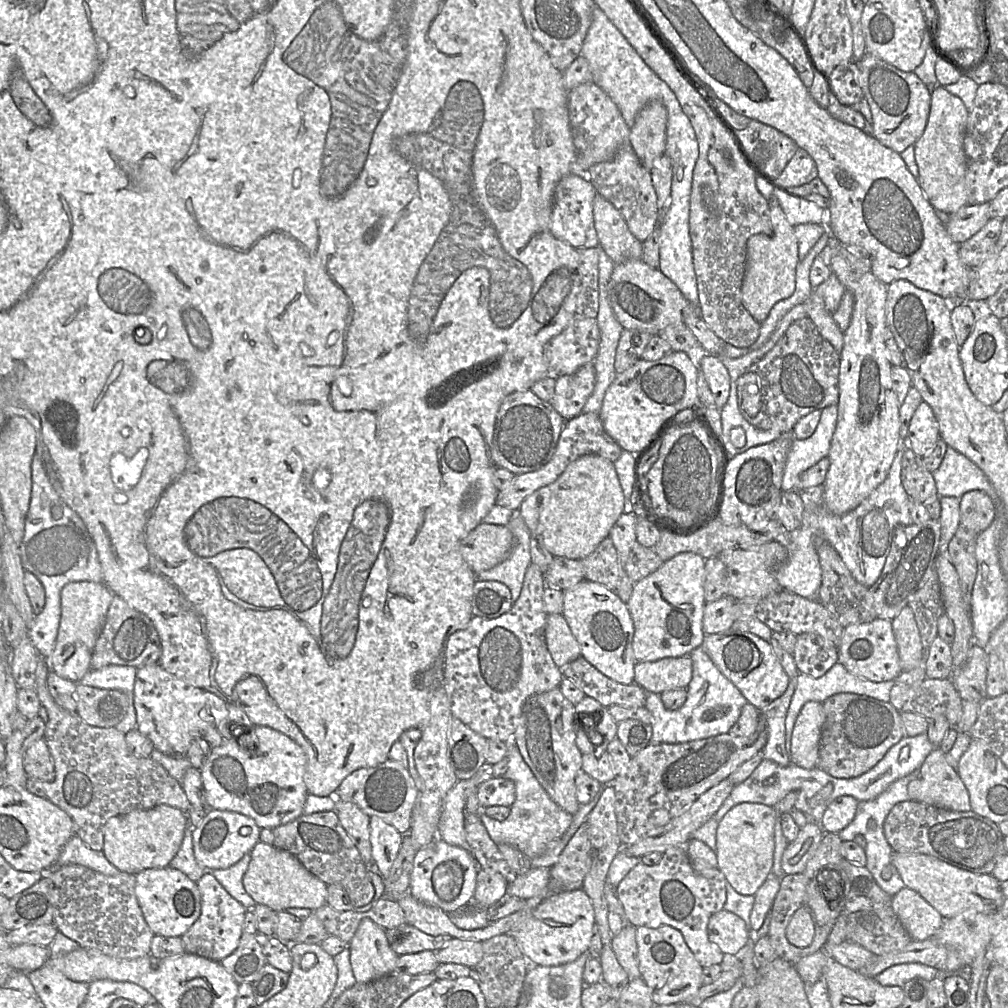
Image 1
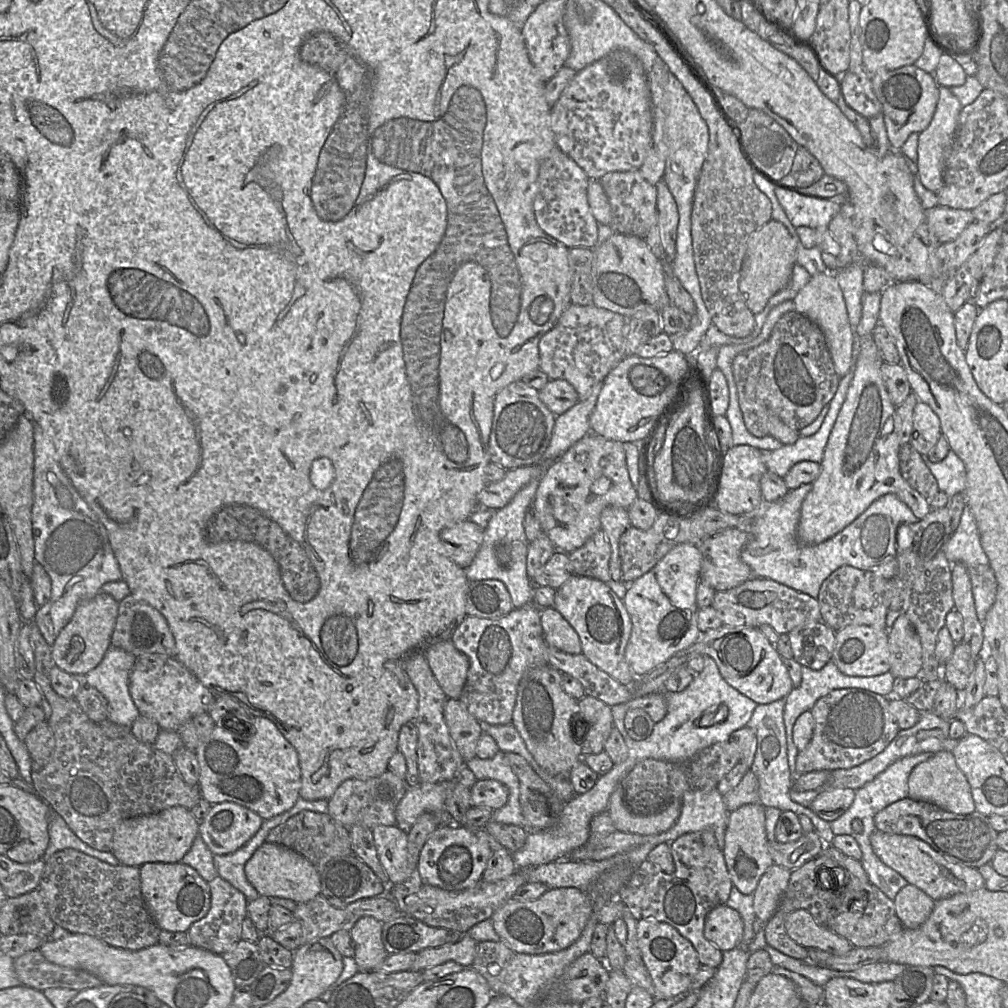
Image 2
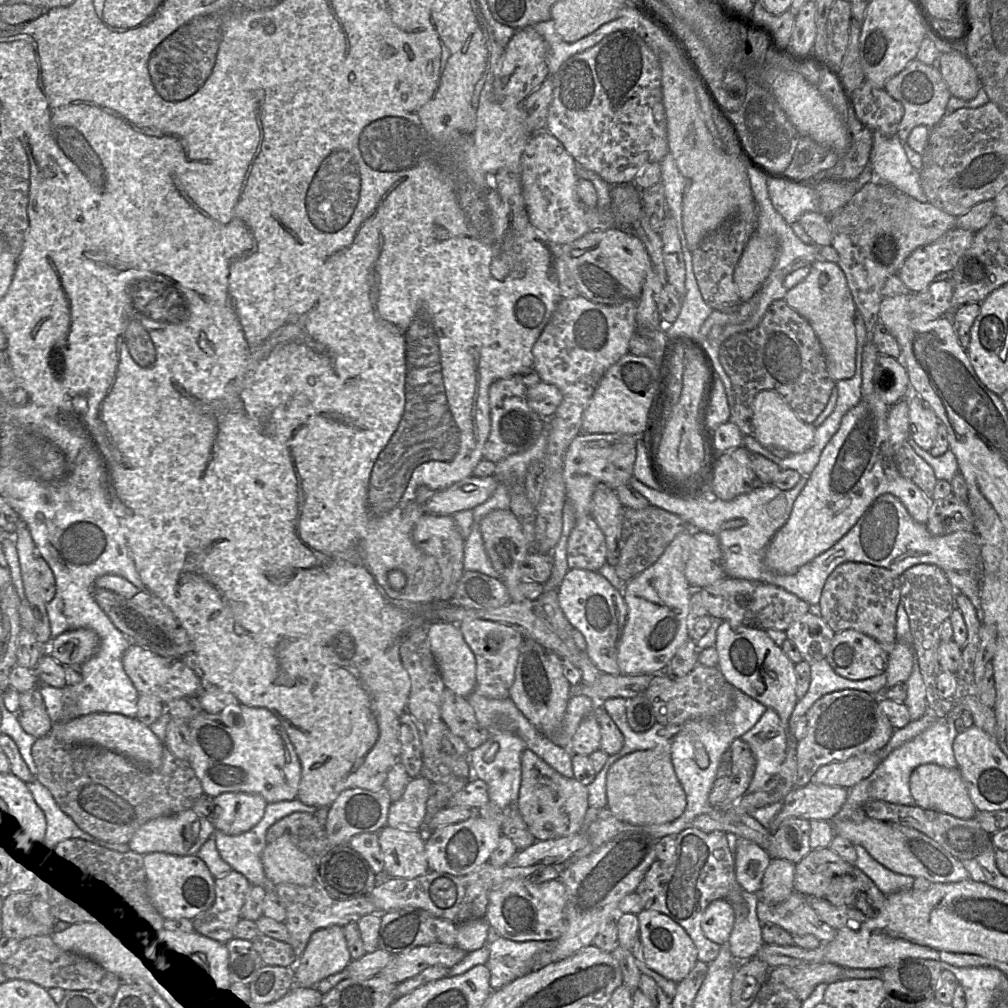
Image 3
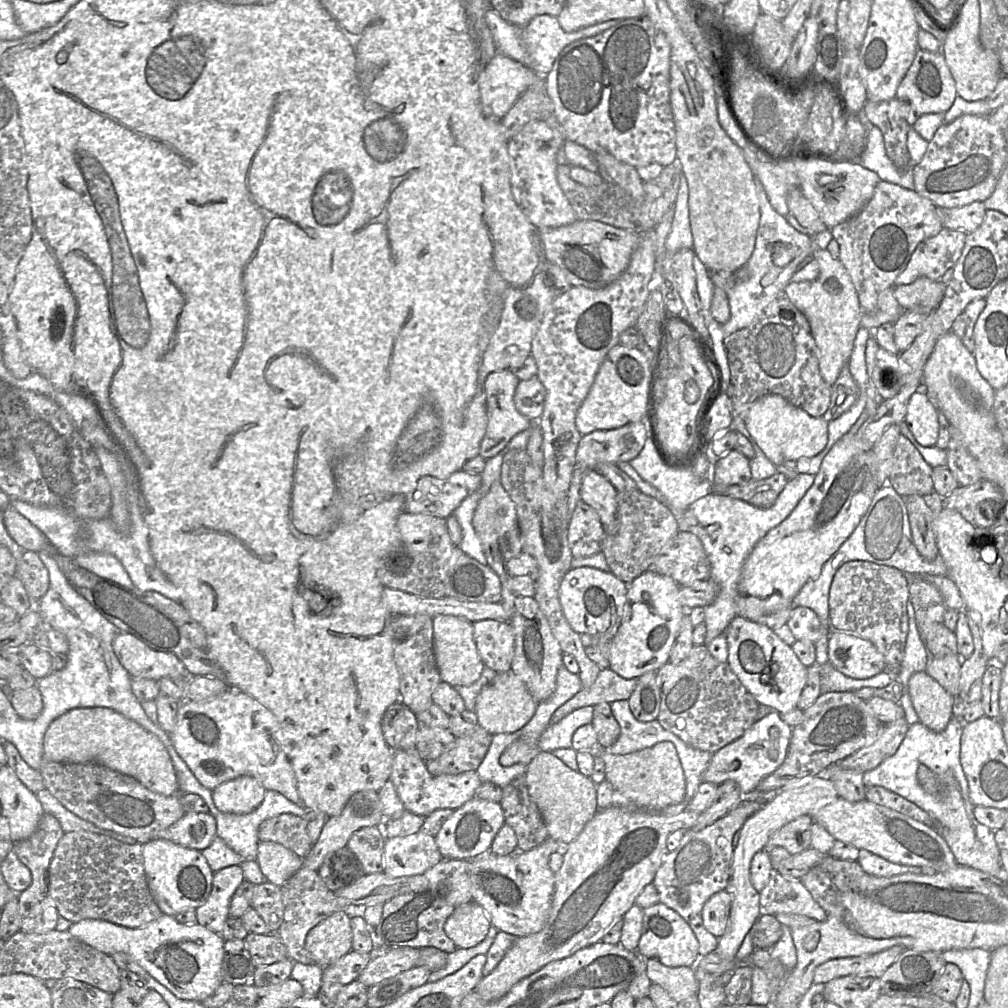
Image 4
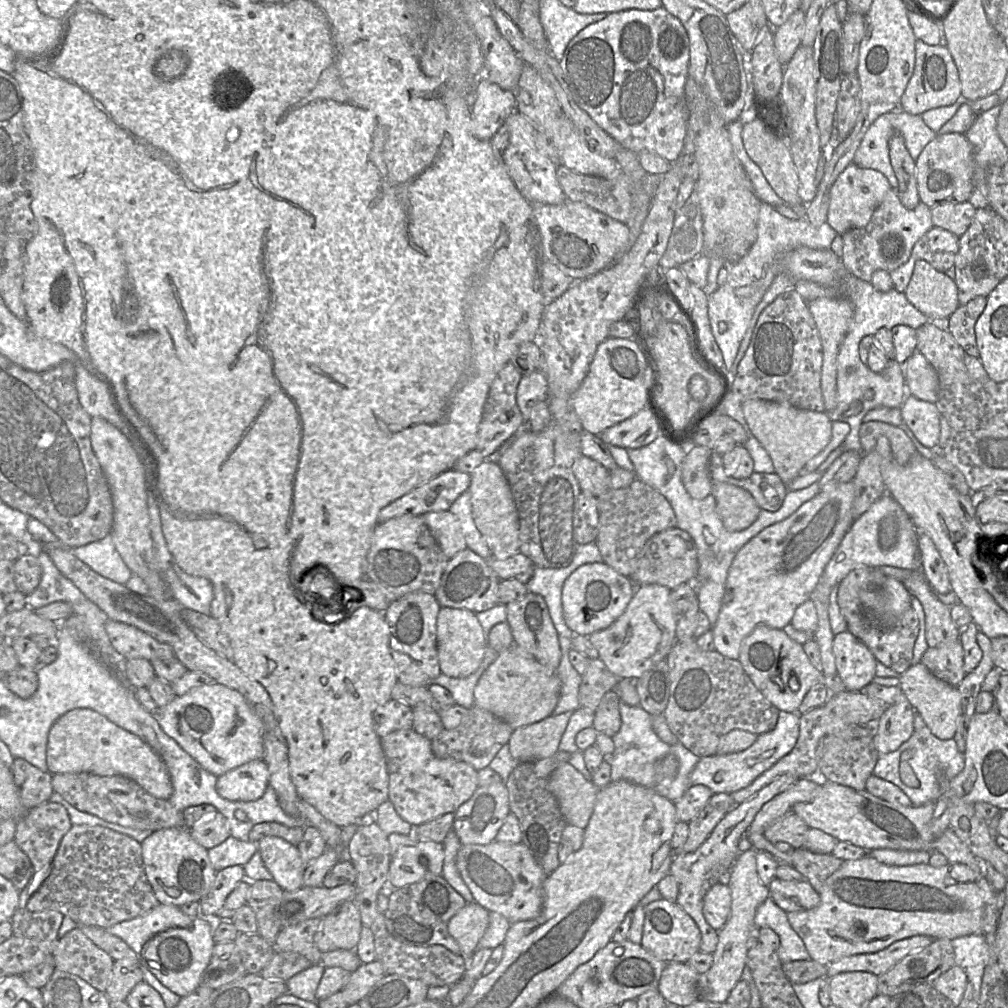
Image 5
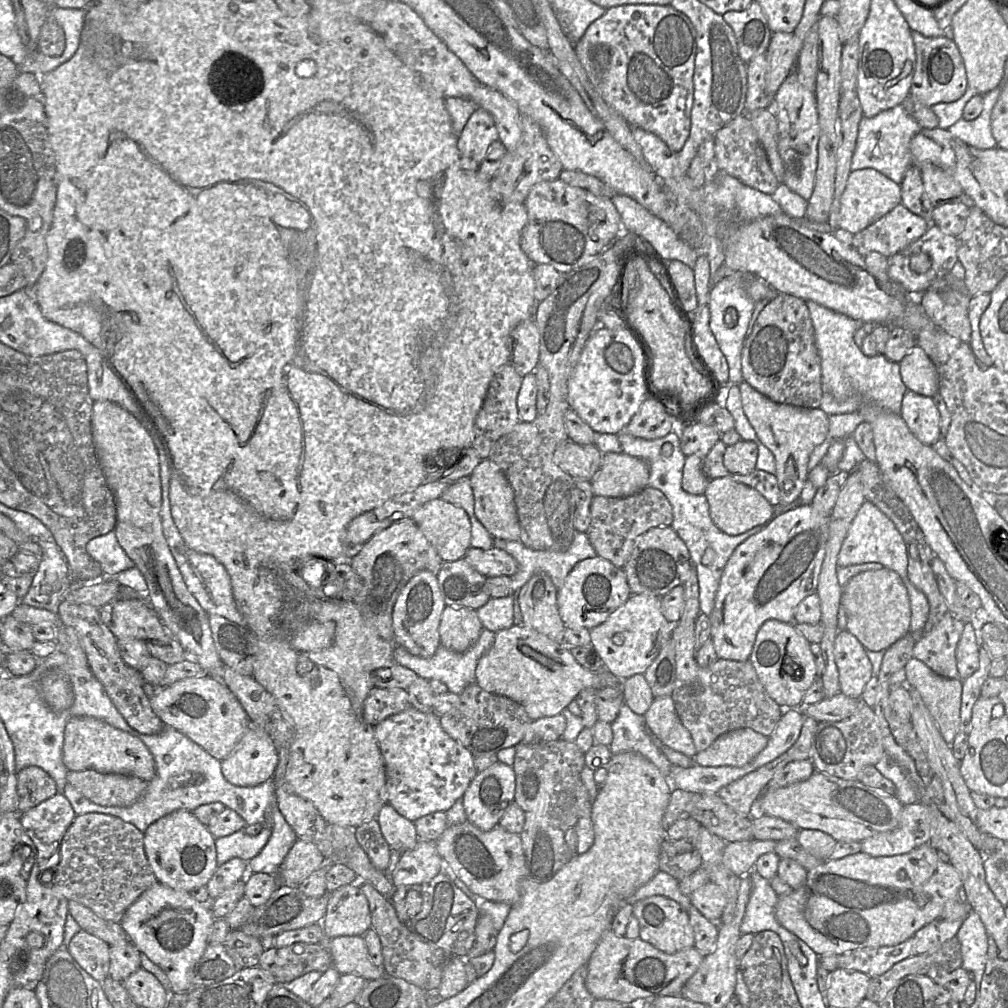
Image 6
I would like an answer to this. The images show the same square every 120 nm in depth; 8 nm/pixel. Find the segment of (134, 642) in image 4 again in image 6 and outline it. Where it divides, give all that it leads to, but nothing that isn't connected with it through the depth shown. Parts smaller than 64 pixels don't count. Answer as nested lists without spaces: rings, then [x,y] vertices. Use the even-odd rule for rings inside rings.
[[[116,599],[100,608],[100,616],[117,640],[137,639],[145,642],[172,636],[143,599]]]

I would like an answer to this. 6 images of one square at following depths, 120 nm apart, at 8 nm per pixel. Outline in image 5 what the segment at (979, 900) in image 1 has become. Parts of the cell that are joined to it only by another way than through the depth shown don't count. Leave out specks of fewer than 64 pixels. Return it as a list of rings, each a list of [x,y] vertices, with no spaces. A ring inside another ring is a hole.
[[[823,781],[813,794],[813,798],[806,802],[798,802],[792,807],[792,811],[800,817],[809,828],[816,828],[835,837],[840,842],[849,842],[866,851],[880,848],[905,851],[933,851],[934,836],[930,830],[930,821],[935,809],[935,801],[927,802],[921,806],[903,806],[876,797],[867,790],[855,790],[853,788],[836,784],[831,781]]]

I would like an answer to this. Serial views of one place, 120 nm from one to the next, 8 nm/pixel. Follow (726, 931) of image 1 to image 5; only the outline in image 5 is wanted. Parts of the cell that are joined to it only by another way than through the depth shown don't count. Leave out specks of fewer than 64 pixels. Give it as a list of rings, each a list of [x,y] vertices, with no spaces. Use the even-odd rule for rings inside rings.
[[[725,881],[715,883],[703,900],[703,914],[707,923],[717,932],[725,925],[731,910],[731,892]]]

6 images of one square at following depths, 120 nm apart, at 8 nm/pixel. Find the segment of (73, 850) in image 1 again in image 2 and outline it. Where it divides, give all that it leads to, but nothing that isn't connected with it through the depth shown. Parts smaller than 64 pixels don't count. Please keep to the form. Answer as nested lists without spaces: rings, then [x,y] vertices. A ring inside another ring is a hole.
[[[50,809],[48,822],[49,844],[42,857],[46,863],[57,851],[73,848],[84,854],[116,866],[119,860],[111,852],[96,850],[84,843],[67,825],[65,820],[54,809]]]

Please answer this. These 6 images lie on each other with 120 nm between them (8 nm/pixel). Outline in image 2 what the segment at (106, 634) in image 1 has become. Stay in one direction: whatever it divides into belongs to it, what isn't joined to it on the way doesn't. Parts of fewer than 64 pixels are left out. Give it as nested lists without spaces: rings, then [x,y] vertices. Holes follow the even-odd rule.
[[[130,594],[118,603],[118,614],[111,636],[111,646],[120,648],[135,657],[144,654],[161,654],[175,657],[176,644],[165,617],[147,603]]]

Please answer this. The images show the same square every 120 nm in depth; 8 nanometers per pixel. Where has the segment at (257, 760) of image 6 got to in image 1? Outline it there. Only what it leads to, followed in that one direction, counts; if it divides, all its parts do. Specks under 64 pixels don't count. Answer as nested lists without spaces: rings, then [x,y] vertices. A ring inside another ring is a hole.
[[[209,808],[201,823],[193,828],[193,851],[197,862],[206,870],[226,869],[250,853],[260,841],[261,828],[249,816],[238,812]]]

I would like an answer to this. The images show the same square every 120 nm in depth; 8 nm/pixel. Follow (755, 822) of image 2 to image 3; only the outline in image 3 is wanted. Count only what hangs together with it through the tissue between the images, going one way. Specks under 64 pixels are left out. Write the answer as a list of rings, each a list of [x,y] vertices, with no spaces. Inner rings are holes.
[[[738,838],[734,849],[734,873],[737,883],[744,891],[759,893],[770,861],[768,852],[758,844]]]

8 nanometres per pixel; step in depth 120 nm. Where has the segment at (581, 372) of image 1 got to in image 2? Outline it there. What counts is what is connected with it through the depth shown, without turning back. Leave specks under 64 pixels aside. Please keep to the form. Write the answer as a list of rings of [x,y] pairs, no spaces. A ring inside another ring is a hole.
[[[564,379],[549,380],[538,391],[538,396],[555,416],[565,413],[579,401],[574,387]]]

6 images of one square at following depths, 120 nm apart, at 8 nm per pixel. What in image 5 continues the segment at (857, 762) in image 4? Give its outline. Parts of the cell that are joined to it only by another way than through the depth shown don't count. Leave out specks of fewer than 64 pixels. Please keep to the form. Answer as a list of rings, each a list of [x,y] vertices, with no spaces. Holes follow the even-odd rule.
[[[906,696],[887,705],[874,724],[873,742],[879,755],[898,749],[914,732],[916,711]]]

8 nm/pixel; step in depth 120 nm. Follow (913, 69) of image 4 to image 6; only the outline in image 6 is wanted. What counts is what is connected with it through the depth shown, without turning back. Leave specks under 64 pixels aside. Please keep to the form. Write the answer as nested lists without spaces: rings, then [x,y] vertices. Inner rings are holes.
[[[911,31],[911,35],[915,45],[916,67],[910,95],[928,107],[961,98],[968,83],[963,59],[953,39],[945,36],[928,38],[916,31]]]

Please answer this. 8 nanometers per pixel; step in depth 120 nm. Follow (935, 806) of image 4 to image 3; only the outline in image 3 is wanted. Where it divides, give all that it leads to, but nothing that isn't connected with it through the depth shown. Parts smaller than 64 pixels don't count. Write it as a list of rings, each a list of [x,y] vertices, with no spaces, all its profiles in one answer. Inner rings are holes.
[[[948,717],[938,720],[910,741],[905,742],[889,753],[867,778],[848,789],[848,797],[835,818],[851,819],[852,811],[864,806],[870,800],[883,800],[895,804],[916,805],[910,792],[909,780],[913,770],[927,763],[947,768],[958,768],[953,752],[953,742],[958,732],[954,721]]]

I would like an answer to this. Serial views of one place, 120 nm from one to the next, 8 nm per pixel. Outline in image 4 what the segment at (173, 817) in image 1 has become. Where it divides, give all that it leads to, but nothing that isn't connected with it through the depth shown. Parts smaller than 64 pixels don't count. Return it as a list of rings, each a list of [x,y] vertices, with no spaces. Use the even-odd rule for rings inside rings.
[[[185,813],[178,821],[157,833],[156,838],[166,839],[183,847],[202,851],[216,837],[216,819],[211,813]]]

